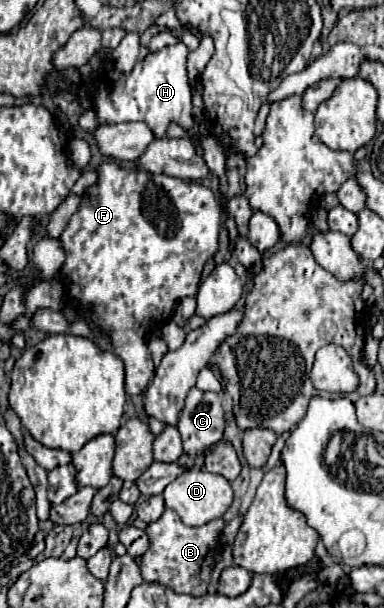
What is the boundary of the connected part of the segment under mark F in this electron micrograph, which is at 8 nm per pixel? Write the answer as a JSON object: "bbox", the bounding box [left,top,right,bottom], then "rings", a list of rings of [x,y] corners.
{"bbox":[60,163,222,395],"rings":[[[102,163],[98,169],[98,183],[94,187],[88,189],[90,197],[82,201],[80,209],[72,215],[68,227],[64,229],[64,233],[60,235],[62,247],[66,251],[66,261],[62,265],[62,273],[68,277],[68,295],[72,295],[74,299],[78,299],[82,305],[92,305],[94,307],[94,321],[110,335],[112,345],[116,355],[124,361],[124,369],[126,369],[126,393],[128,395],[140,395],[148,381],[154,377],[154,363],[148,351],[148,335],[154,329],[160,329],[174,313],[176,305],[184,299],[184,297],[194,297],[202,279],[202,269],[206,265],[206,261],[210,257],[214,257],[214,253],[218,251],[218,233],[220,233],[220,225],[222,225],[222,207],[218,205],[216,197],[212,195],[212,191],[200,183],[188,183],[176,177],[168,177],[168,175],[150,175],[146,171],[126,171],[120,169],[114,163]]]}

